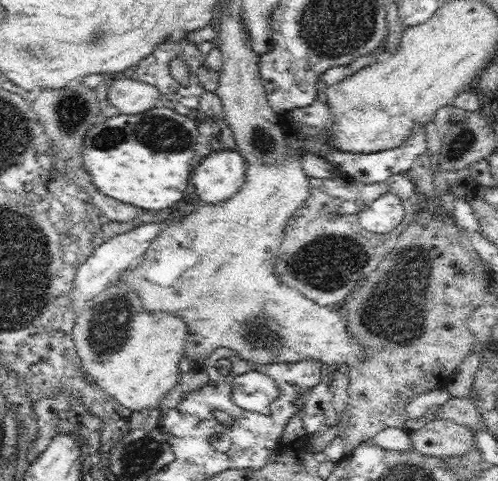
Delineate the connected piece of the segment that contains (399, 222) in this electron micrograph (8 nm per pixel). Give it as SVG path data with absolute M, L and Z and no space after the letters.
M392 197L373 201L371 207L359 214L361 230L377 236L384 236L385 233L401 229L404 225L404 207L400 200Z

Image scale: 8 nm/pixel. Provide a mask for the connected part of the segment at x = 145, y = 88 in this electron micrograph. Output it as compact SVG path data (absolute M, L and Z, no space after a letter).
M132 78L108 82L110 106L119 108L126 115L138 114L159 106L160 93L156 86Z

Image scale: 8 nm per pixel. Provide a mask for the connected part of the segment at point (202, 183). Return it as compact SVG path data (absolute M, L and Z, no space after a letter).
M237 150L212 152L192 170L195 193L208 205L228 200L244 184L247 163Z

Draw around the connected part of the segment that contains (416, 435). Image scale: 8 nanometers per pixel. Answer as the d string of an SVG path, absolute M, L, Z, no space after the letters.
M439 418L427 421L424 428L410 433L412 450L436 458L466 454L474 441L473 429Z

